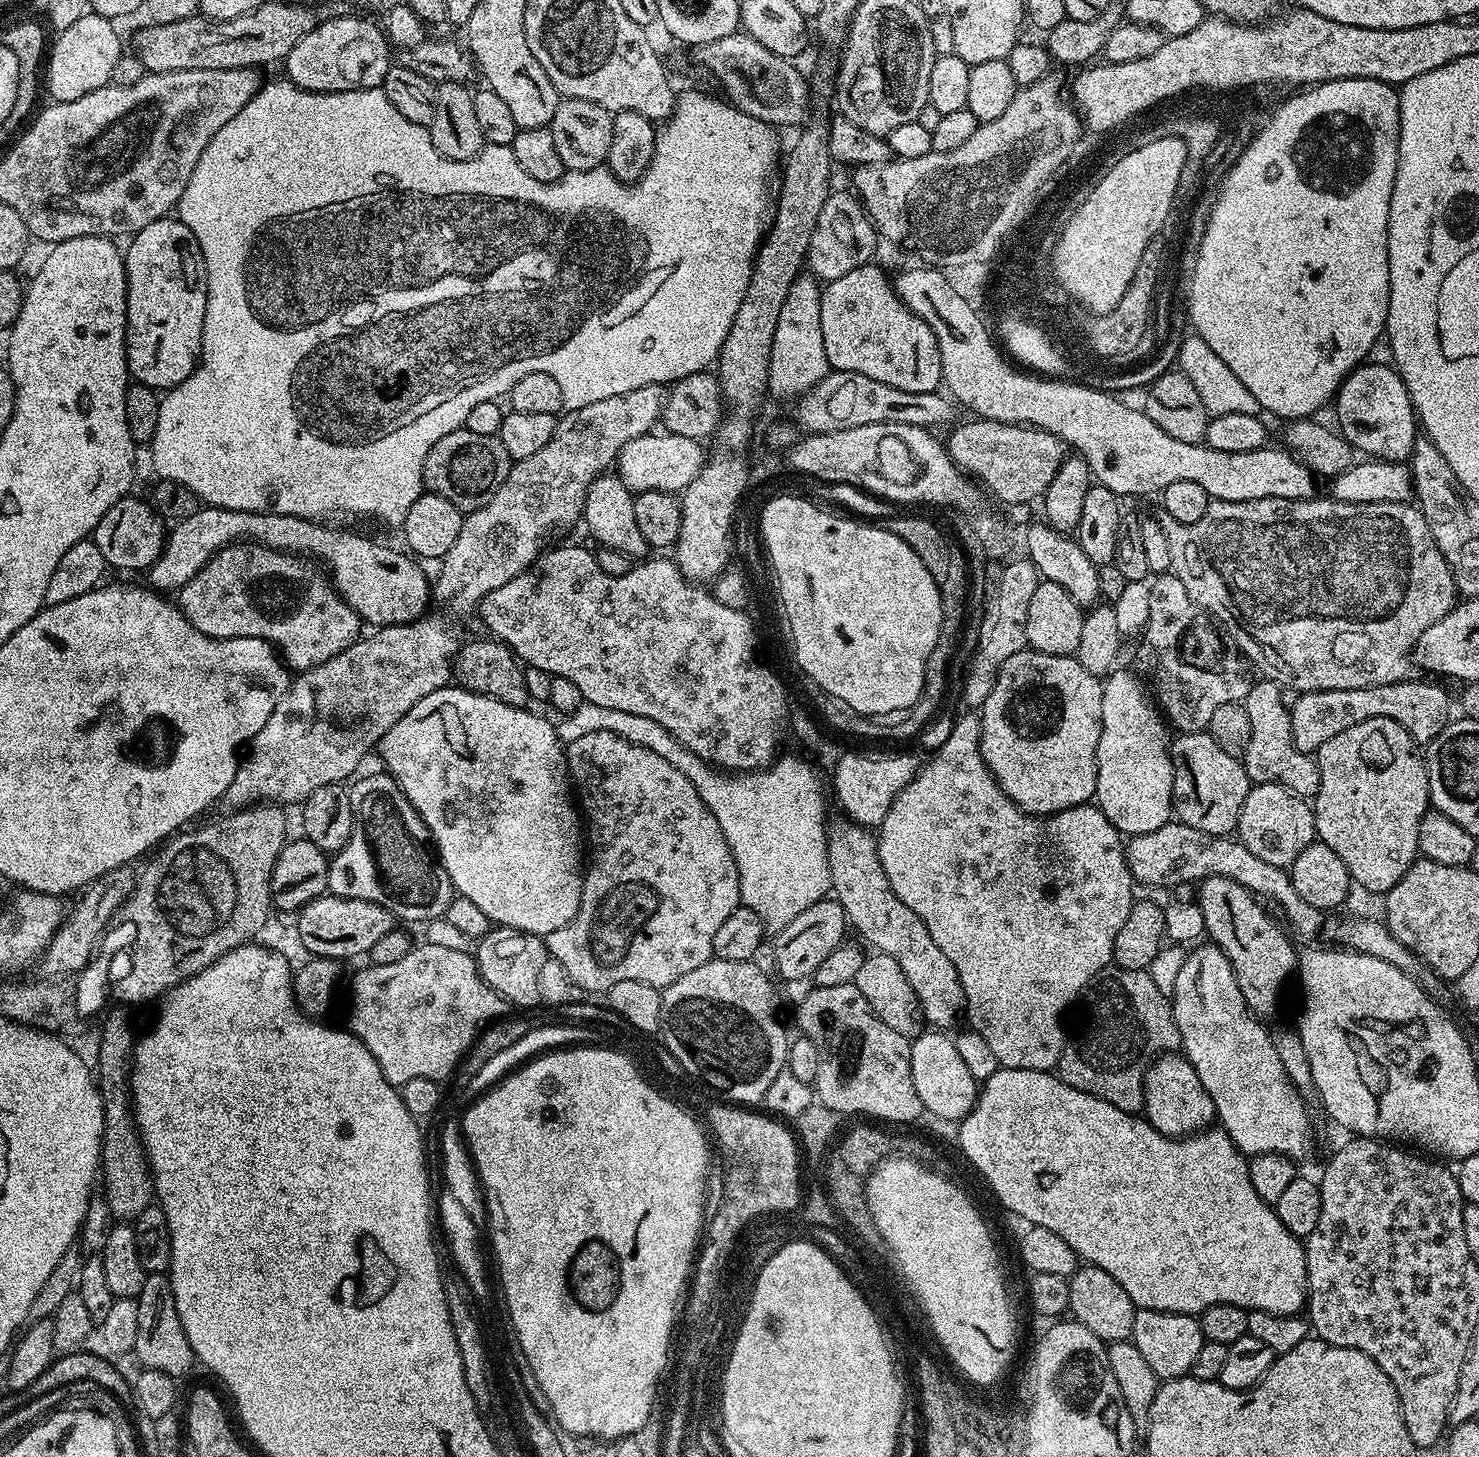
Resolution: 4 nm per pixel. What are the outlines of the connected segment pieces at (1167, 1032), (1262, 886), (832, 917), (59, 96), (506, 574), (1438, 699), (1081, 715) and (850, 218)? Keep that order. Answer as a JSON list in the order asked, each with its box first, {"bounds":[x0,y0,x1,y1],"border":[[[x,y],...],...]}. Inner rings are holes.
[{"bounds":[1058,966,1181,1113],"border":[[[1109,966],[1093,978],[1079,1008],[1088,1040],[1069,1039],[1065,1043],[1058,1065],[1060,1079],[1074,1086],[1074,1090],[1082,1090],[1094,1098],[1102,1098],[1102,1102],[1110,1102],[1110,1106],[1118,1106],[1118,1110],[1139,1113],[1144,1107],[1144,1075],[1148,1073],[1152,1061],[1157,1056],[1175,1053],[1181,1047],[1171,999],[1165,992],[1158,990],[1158,986],[1154,986],[1151,971]]]},{"bounds":[1126,822,1442,997],"border":[[[1169,822],[1158,830],[1152,830],[1150,834],[1131,837],[1126,844],[1126,855],[1128,868],[1132,871],[1132,879],[1137,885],[1149,884],[1152,888],[1172,890],[1177,886],[1195,885],[1205,880],[1207,876],[1234,878],[1234,882],[1246,886],[1256,893],[1257,897],[1265,901],[1273,900],[1288,915],[1288,922],[1293,928],[1291,931],[1297,937],[1300,935],[1304,940],[1312,940],[1321,932],[1328,939],[1325,941],[1329,945],[1361,952],[1374,958],[1382,958],[1382,962],[1390,962],[1390,966],[1398,966],[1398,970],[1402,970],[1408,976],[1418,977],[1421,986],[1429,996],[1439,997],[1440,987],[1442,987],[1440,977],[1435,972],[1425,970],[1424,963],[1409,948],[1402,946],[1398,938],[1388,933],[1388,926],[1383,919],[1371,920],[1368,916],[1332,914],[1324,924],[1325,909],[1310,906],[1310,902],[1306,902],[1306,898],[1302,898],[1302,894],[1294,890],[1291,875],[1285,869],[1270,866],[1270,862],[1262,862],[1262,858],[1250,854],[1250,850],[1246,850],[1246,846],[1231,835],[1215,836],[1206,834],[1202,830],[1194,830],[1179,822]]]},{"bounds":[775,898,846,980],"border":[[[825,898],[814,902],[814,906],[806,906],[794,922],[790,922],[780,932],[775,933],[776,940],[776,972],[784,980],[804,980],[815,977],[818,966],[830,958],[830,953],[845,943],[844,928],[846,917],[842,906],[834,898]]]},{"bounds":[46,14,122,102],"border":[[[89,14],[78,18],[74,26],[66,26],[66,30],[55,37],[57,40],[53,44],[51,41],[50,51],[46,56],[46,76],[48,72],[48,92],[53,101],[70,102],[109,83],[114,62],[122,55],[116,27],[113,21],[104,16]]]},{"bounds":[434,384,666,616],"border":[[[647,384],[626,394],[602,398],[602,402],[590,402],[590,406],[565,411],[557,419],[550,442],[546,442],[542,450],[530,454],[530,458],[515,461],[493,497],[480,509],[474,509],[465,515],[462,534],[439,561],[440,577],[434,580],[435,599],[440,599],[456,616],[464,616],[467,612],[475,613],[486,594],[498,590],[498,586],[506,586],[506,582],[510,582],[510,578],[519,572],[528,571],[545,551],[544,539],[551,532],[581,523],[584,503],[596,477],[613,467],[626,442],[634,442],[634,438],[649,435],[655,429],[652,427],[661,419],[665,399],[666,392],[661,385]]]},{"bounds":[1292,678,1452,754],"border":[[[1419,678],[1382,686],[1362,686],[1358,690],[1326,690],[1322,700],[1324,712],[1292,717],[1292,736],[1296,739],[1296,748],[1309,754],[1316,753],[1322,742],[1330,742],[1334,734],[1342,734],[1342,730],[1350,730],[1350,726],[1358,726],[1358,722],[1366,722],[1370,718],[1390,718],[1405,728],[1417,745],[1426,746],[1449,724],[1448,711],[1452,708],[1444,689]]]},{"bounds":[979,650,1104,816],"border":[[[1025,650],[1013,654],[1002,666],[998,678],[994,682],[994,690],[990,690],[990,698],[986,698],[983,708],[979,709],[980,718],[980,753],[988,764],[993,778],[1000,784],[1001,790],[1015,802],[1023,812],[1031,816],[1052,816],[1055,812],[1061,812],[1067,808],[1073,808],[1079,804],[1089,803],[1096,794],[1096,751],[1098,750],[1098,738],[1100,737],[1100,723],[1102,722],[1102,690],[1104,689],[1101,677],[1090,674],[1082,662],[1078,662],[1075,655],[1051,656],[1041,652]]]},{"bounds":[806,191,876,282],"border":[[[833,191],[828,195],[822,214],[818,214],[818,226],[814,226],[814,234],[810,238],[806,268],[820,282],[837,280],[842,278],[842,274],[850,274],[850,270],[858,270],[869,263],[876,252],[876,225],[868,219],[859,199],[848,192]]]}]

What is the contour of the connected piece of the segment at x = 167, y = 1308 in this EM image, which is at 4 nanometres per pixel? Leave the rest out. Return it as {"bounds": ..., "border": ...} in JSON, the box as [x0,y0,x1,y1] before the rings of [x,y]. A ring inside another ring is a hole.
{"bounds":[134,1272,197,1378],"border":[[[162,1272],[147,1273],[140,1295],[135,1301],[138,1306],[138,1342],[134,1353],[135,1359],[140,1359],[139,1363],[143,1367],[162,1370],[162,1374],[173,1378],[186,1375],[192,1364],[197,1363],[197,1359],[186,1338],[186,1330],[178,1318],[171,1279]]]}

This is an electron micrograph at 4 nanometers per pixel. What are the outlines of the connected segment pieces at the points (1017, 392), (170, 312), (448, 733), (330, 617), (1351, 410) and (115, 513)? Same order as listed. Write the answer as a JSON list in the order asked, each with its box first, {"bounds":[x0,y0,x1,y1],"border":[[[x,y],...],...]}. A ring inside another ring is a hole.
[{"bounds":[894,267,1317,502],"border":[[[913,267],[894,276],[895,290],[902,303],[914,315],[922,318],[926,326],[930,326],[938,342],[943,387],[949,388],[947,391],[957,405],[965,404],[972,411],[969,413],[975,414],[979,419],[1007,424],[1026,424],[1033,428],[1041,428],[1051,436],[1057,436],[1088,463],[1095,483],[1106,486],[1121,498],[1148,496],[1151,492],[1159,494],[1166,490],[1166,486],[1170,486],[1170,482],[1198,482],[1198,486],[1202,486],[1202,490],[1206,490],[1206,494],[1212,500],[1226,502],[1250,502],[1258,498],[1310,500],[1317,495],[1317,477],[1297,456],[1293,456],[1283,447],[1265,446],[1258,450],[1248,450],[1246,454],[1226,454],[1226,450],[1214,450],[1203,443],[1178,442],[1178,438],[1170,438],[1166,430],[1154,426],[1154,422],[1150,422],[1150,418],[1139,407],[1131,408],[1130,405],[1123,404],[1119,400],[1119,395],[1092,388],[1088,384],[1045,378],[1043,375],[1021,370],[1014,366],[1013,361],[1002,351],[989,325],[987,328],[983,318],[972,309],[973,301],[958,294],[944,273],[931,267]]]},{"bounds":[124,218,208,390],"border":[[[179,218],[150,222],[127,244],[124,269],[128,283],[128,370],[135,383],[167,390],[190,378],[200,359],[208,289],[202,250]]]},{"bounds":[378,686,586,938],"border":[[[449,686],[442,690],[434,690],[434,694],[426,694],[426,698],[422,698],[422,702],[418,702],[418,706],[410,706],[410,710],[406,710],[406,714],[402,718],[398,718],[398,722],[394,722],[394,726],[390,726],[390,730],[380,740],[378,753],[380,752],[381,758],[384,759],[385,765],[383,764],[383,767],[386,769],[388,775],[394,777],[395,780],[399,782],[400,788],[406,794],[406,798],[412,803],[417,814],[423,818],[427,835],[432,835],[433,841],[431,840],[431,843],[434,845],[434,852],[438,857],[438,863],[446,870],[446,874],[450,878],[453,889],[455,889],[459,895],[470,898],[470,902],[475,902],[475,904],[481,908],[482,914],[486,914],[486,918],[493,925],[503,926],[505,928],[517,928],[523,932],[533,932],[536,936],[544,938],[547,937],[549,932],[553,932],[562,926],[566,926],[566,922],[570,922],[570,918],[574,918],[574,914],[578,914],[578,906],[580,905],[580,899],[582,898],[582,886],[584,885],[586,860],[585,857],[580,857],[580,848],[582,852],[582,816],[578,811],[577,805],[574,803],[573,793],[570,791],[569,785],[566,783],[565,745],[562,743],[559,734],[557,734],[555,723],[553,723],[551,719],[548,721],[546,717],[539,716],[536,712],[528,711],[529,709],[527,707],[515,708],[506,702],[498,702],[489,696],[483,696],[477,692],[467,692],[466,689],[459,686]]]},{"bounds":[179,544,362,673],"border":[[[229,544],[214,554],[214,558],[210,558],[210,562],[206,562],[206,566],[190,578],[190,582],[179,588],[179,596],[180,613],[190,622],[190,626],[194,626],[194,630],[213,636],[215,640],[262,638],[273,645],[283,663],[297,673],[310,670],[322,662],[330,662],[330,658],[342,654],[342,650],[362,636],[360,615],[336,593],[332,581],[311,559],[265,548],[263,544]]]},{"bounds":[1334,363,1418,462],"border":[[[1361,363],[1340,386],[1334,397],[1338,431],[1357,453],[1377,460],[1404,462],[1409,459],[1418,435],[1418,417],[1404,379],[1395,367]]]},{"bounds":[91,494,166,573],"border":[[[129,494],[102,514],[102,522],[92,531],[91,539],[96,541],[98,550],[102,550],[102,558],[109,569],[143,573],[162,554],[166,524],[147,499]]]}]

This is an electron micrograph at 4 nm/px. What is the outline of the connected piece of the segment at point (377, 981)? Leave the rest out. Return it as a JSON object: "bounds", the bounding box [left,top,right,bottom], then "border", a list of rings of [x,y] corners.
{"bounds":[350,942,506,1086],"border":[[[420,942],[399,962],[367,967],[352,980],[350,1031],[362,1041],[366,1050],[370,1050],[370,1054],[374,1054],[384,1077],[397,1086],[410,1082],[410,1078],[443,1081],[443,1076],[455,1070],[460,1055],[471,1046],[472,1039],[506,1009],[506,1001],[480,976],[472,952]]]}

